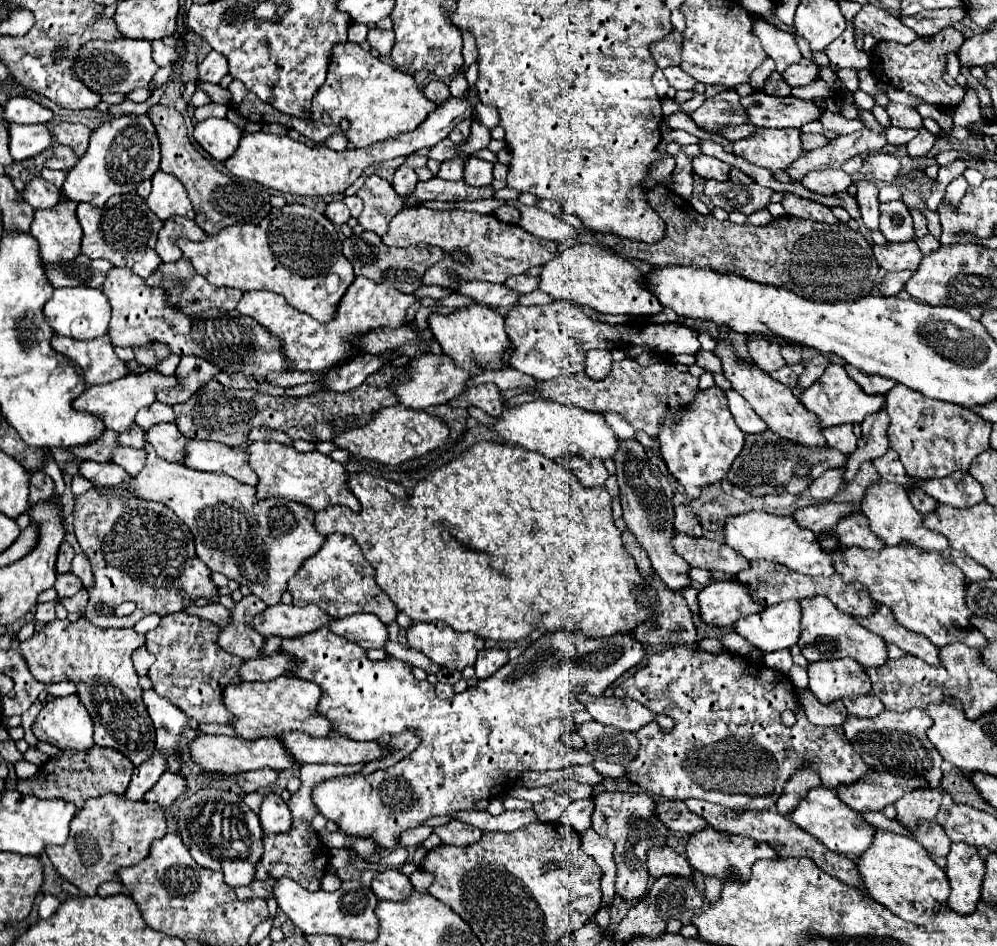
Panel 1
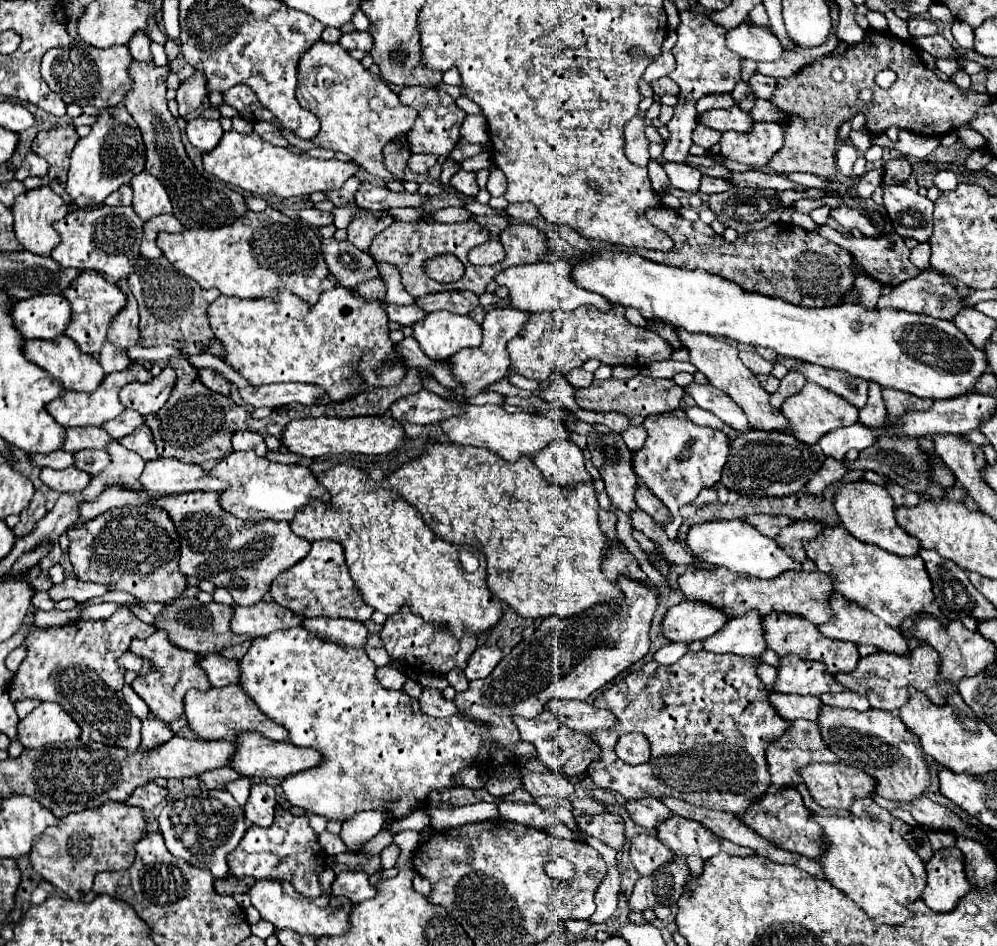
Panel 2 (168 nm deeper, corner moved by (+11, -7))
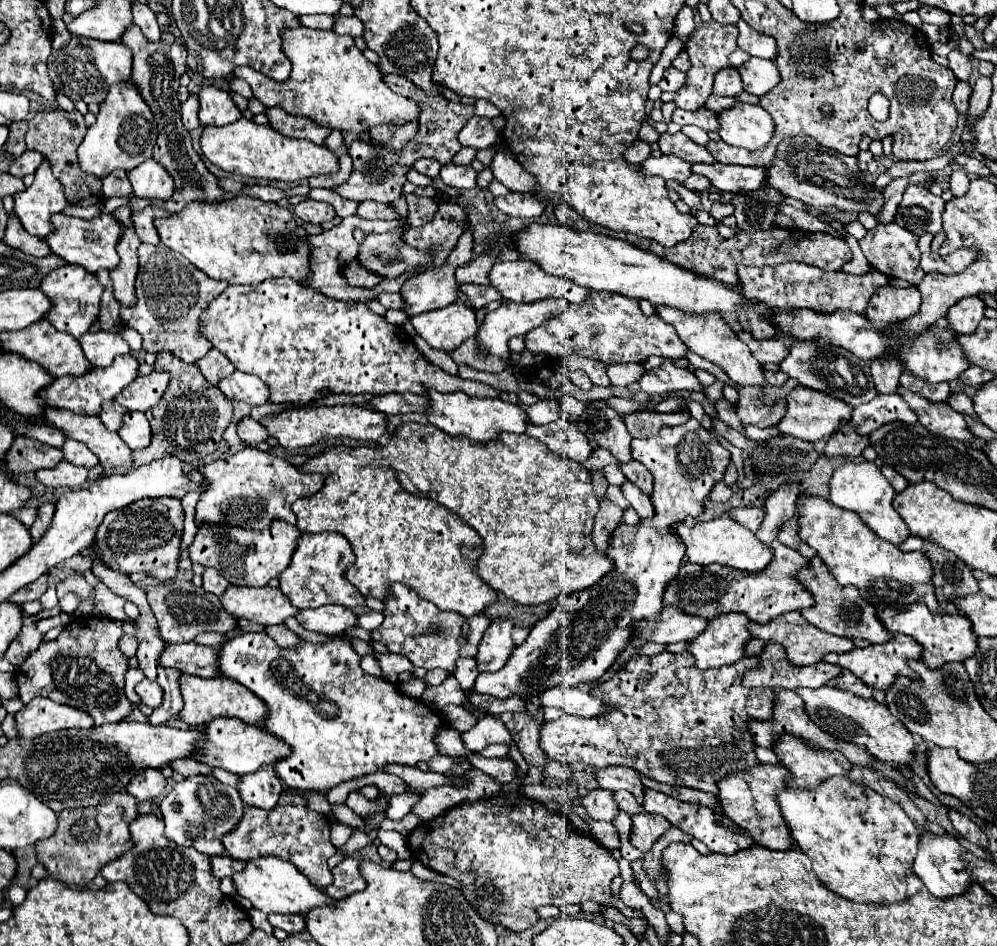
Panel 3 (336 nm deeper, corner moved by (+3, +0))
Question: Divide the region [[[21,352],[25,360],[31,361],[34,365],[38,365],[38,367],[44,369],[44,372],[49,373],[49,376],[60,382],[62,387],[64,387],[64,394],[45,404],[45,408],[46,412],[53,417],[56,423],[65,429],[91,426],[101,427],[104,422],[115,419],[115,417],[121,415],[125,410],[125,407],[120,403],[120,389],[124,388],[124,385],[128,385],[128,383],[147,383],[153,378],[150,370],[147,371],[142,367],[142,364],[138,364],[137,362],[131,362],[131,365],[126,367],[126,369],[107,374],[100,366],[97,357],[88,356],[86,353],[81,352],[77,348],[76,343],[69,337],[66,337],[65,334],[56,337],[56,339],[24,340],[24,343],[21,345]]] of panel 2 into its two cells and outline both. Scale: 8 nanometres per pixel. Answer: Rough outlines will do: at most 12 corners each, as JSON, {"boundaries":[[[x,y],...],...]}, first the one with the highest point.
{"boundaries":[[[65,334],[24,340],[25,360],[65,391],[91,393],[106,376]],[[142,364],[106,374],[91,393],[45,404],[65,429],[101,427],[124,412],[119,392],[153,378]]]}

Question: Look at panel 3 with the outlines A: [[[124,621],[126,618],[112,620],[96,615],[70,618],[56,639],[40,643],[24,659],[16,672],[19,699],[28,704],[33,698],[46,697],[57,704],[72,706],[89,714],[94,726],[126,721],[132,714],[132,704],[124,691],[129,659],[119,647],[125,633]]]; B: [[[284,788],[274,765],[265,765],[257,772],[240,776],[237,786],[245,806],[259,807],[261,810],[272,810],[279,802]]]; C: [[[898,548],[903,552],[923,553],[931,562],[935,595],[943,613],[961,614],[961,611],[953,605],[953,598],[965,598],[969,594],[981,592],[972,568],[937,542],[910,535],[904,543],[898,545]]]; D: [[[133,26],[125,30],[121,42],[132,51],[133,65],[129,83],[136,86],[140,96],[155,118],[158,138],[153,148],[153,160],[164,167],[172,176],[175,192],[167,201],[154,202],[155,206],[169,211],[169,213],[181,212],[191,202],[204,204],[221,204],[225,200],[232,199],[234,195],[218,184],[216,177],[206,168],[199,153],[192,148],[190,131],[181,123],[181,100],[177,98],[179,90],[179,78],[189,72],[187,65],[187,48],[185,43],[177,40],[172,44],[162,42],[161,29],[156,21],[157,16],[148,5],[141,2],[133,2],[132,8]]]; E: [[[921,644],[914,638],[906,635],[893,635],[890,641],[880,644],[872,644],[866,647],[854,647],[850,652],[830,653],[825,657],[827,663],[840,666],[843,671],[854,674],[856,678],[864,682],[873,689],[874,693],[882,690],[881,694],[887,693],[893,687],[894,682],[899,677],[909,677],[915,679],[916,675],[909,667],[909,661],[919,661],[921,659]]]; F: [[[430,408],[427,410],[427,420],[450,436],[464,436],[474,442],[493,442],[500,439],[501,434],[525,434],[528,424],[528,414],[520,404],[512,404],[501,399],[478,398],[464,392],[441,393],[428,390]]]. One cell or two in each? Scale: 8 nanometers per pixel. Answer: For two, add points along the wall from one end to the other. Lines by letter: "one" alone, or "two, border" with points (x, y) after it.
A: one
B: one
C: one
D: two, border (133, 25), (136, 25), (150, 41), (160, 41)
E: one
F: one

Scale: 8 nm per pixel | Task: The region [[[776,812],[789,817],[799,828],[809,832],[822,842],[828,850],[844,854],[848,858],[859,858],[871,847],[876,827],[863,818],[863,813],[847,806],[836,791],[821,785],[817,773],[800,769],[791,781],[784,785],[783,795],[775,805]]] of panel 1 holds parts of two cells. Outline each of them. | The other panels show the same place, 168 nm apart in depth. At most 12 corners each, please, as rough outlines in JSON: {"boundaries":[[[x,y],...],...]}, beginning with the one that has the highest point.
{"boundaries":[[[810,769],[784,785],[776,812],[788,817],[821,782]],[[823,785],[788,817],[852,859],[876,827]]]}

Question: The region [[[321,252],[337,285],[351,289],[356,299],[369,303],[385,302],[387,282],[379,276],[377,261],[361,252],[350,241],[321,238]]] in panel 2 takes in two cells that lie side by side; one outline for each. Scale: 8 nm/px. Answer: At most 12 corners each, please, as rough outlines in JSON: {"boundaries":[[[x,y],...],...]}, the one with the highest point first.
{"boundaries":[[[321,238],[337,285],[379,276],[377,261],[348,240]],[[382,276],[351,288],[353,296],[369,303],[385,302]]]}

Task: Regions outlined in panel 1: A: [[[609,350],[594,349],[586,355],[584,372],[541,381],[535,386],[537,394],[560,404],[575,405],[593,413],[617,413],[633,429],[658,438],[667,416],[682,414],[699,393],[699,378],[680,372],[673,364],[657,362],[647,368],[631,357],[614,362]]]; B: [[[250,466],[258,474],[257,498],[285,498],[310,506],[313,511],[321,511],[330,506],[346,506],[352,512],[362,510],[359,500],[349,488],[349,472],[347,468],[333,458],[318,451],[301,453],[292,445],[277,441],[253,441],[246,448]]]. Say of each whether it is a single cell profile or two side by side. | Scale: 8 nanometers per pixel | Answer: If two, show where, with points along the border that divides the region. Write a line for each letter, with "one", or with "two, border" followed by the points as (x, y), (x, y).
A: two, border (613, 361), (609, 373), (601, 379), (593, 379), (583, 372)
B: one

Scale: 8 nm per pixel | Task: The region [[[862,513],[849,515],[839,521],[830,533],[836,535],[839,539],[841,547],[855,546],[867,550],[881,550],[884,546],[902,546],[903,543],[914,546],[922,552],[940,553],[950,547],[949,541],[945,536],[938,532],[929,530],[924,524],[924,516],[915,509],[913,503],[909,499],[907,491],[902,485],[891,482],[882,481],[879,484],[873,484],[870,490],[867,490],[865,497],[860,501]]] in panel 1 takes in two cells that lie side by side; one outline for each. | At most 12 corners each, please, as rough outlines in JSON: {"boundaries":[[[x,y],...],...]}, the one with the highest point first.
{"boundaries":[[[873,484],[860,501],[886,546],[950,547],[925,526],[902,485]],[[863,513],[839,521],[830,533],[841,547],[886,546]]]}

